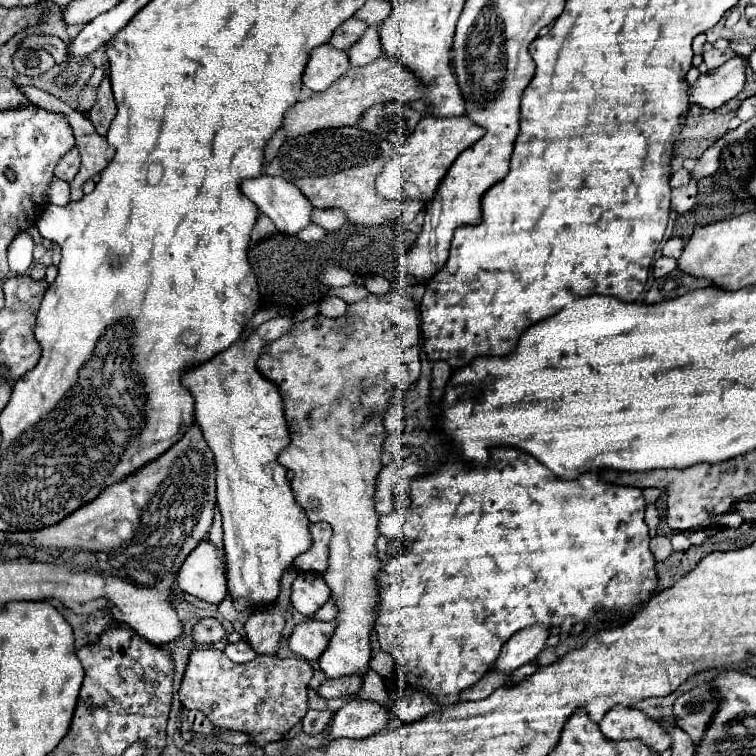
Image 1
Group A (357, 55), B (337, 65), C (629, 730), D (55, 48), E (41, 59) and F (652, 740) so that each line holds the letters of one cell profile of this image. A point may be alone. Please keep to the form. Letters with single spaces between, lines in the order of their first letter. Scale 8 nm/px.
A
B
C F
D
E

